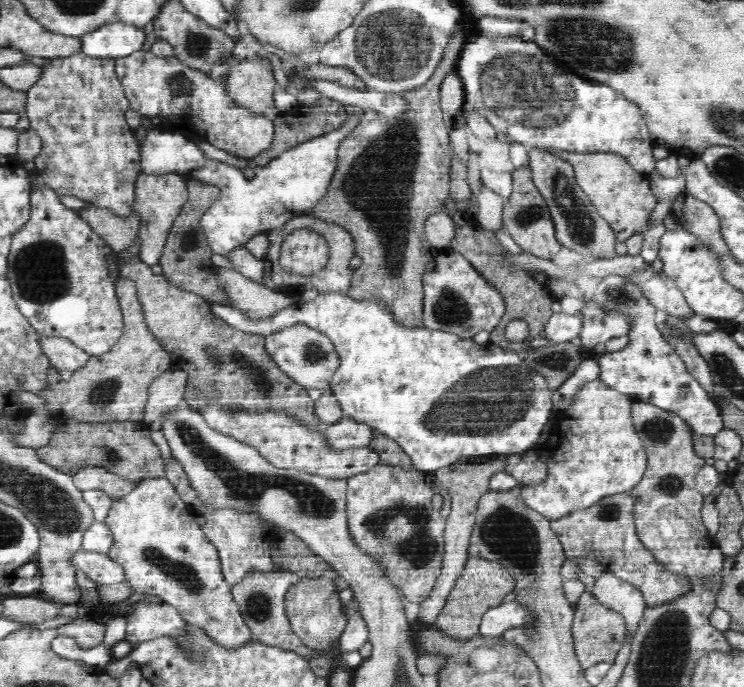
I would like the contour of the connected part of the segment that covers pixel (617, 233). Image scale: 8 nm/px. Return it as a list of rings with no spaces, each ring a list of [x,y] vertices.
[[[534,147],[528,149],[533,183],[545,198],[549,215],[555,224],[555,235],[562,246],[581,254],[583,251],[598,258],[614,258],[617,240],[625,242],[634,233],[642,233],[648,226],[651,212],[658,204],[647,174],[638,173],[623,156],[616,153],[569,153]]]

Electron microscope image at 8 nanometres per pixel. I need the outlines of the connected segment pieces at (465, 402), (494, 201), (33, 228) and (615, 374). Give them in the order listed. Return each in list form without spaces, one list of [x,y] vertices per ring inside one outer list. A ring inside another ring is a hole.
[[[331,291],[318,294],[313,301],[297,299],[294,304],[265,319],[252,319],[230,305],[216,302],[211,303],[211,310],[234,330],[245,331],[246,334],[267,337],[298,322],[320,330],[333,342],[340,357],[329,389],[338,399],[344,418],[367,424],[394,440],[418,471],[431,473],[458,461],[526,454],[540,442],[545,424],[555,413],[553,392],[543,376],[526,364],[523,353],[504,350],[490,341],[480,346],[472,338],[461,338],[450,331],[432,330],[425,326],[402,328],[379,302],[354,300],[340,291]]]
[[[481,181],[481,188],[476,195],[476,205],[478,206],[477,221],[484,230],[503,230],[502,217],[504,210],[504,197],[497,192],[486,188]]]
[[[40,183],[40,185],[42,186],[40,190],[36,191],[32,189],[29,221],[25,222],[25,224],[11,236],[11,249],[7,256],[6,278],[9,280],[13,299],[18,305],[19,310],[30,321],[32,327],[36,329],[36,332],[40,336],[65,338],[84,352],[90,354],[92,358],[95,358],[101,354],[106,354],[106,352],[118,342],[118,339],[122,336],[124,330],[124,317],[115,293],[116,281],[121,278],[118,268],[118,262],[120,260],[119,251],[115,251],[106,241],[104,241],[104,239],[102,239],[102,237],[94,233],[92,227],[80,218],[76,210],[65,207],[60,202],[60,194],[57,194],[57,191],[53,190],[53,187],[45,186],[45,183]]]
[[[610,275],[610,278],[608,280],[604,280],[604,284],[602,286],[598,286],[598,290],[596,290],[596,294],[594,294],[594,300],[596,302],[594,303],[604,303],[604,307],[608,307],[608,309],[612,309],[614,311],[618,311],[620,313],[624,313],[624,315],[628,315],[628,319],[630,319],[630,332],[628,332],[628,338],[629,343],[622,349],[613,353],[609,354],[600,354],[596,355],[596,361],[600,363],[600,380],[603,384],[606,384],[609,388],[618,390],[621,394],[626,394],[628,397],[632,398],[632,400],[637,400],[641,402],[646,403],[652,403],[656,407],[662,408],[662,410],[666,411],[672,411],[678,415],[678,418],[685,419],[685,422],[688,423],[689,427],[693,430],[695,434],[698,434],[700,436],[716,436],[718,432],[721,432],[722,429],[725,428],[723,425],[723,420],[720,415],[719,406],[714,402],[714,400],[710,399],[710,396],[704,389],[702,389],[702,386],[692,375],[689,374],[688,367],[685,365],[685,362],[680,358],[680,355],[677,354],[674,344],[668,342],[663,336],[662,333],[657,329],[656,322],[654,321],[654,318],[656,318],[656,309],[654,306],[648,302],[648,299],[642,294],[642,291],[640,290],[639,286],[636,286],[633,282],[630,282],[625,278],[625,276],[612,276]]]

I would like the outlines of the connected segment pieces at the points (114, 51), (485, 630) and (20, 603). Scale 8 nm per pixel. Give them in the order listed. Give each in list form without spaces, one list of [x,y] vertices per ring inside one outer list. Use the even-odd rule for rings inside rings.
[[[120,22],[98,27],[84,34],[81,51],[92,57],[120,58],[141,50],[146,39],[144,29]]]
[[[506,601],[489,608],[479,626],[479,633],[487,637],[500,637],[508,629],[520,628],[527,636],[536,632],[536,615],[529,610],[528,604]]]
[[[39,594],[15,595],[2,600],[1,615],[12,622],[41,623],[57,616],[62,604],[46,600]]]

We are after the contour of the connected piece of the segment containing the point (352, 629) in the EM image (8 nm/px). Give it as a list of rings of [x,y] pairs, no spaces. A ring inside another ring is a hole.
[[[350,586],[339,592],[339,599],[346,608],[348,617],[346,628],[339,638],[340,654],[359,651],[359,648],[369,641],[369,630],[360,613],[359,603]]]

